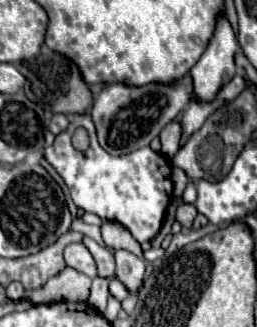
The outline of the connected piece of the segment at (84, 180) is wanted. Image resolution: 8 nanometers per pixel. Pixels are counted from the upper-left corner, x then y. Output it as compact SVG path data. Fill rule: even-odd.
M85 112L85 114L75 114L69 126L55 136L55 142L45 148L43 158L65 180L77 208L85 212L93 212L101 220L115 220L123 224L137 242L153 240L153 236L159 232L167 206L171 204L171 196L173 196L171 162L163 154L157 154L149 146L145 146L129 152L127 156L119 156L119 158L111 156L99 146L95 124L91 116ZM77 126L87 128L91 136L91 144L85 152L75 150L71 144L71 134L75 132Z

